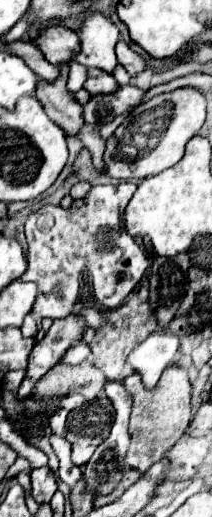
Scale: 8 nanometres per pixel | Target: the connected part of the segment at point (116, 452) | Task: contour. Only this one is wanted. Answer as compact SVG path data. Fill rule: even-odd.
M109 381L105 385L105 393L107 397L113 401L113 407L115 407L115 423L113 423L113 429L111 429L111 435L97 447L97 451L93 453L93 457L89 459L89 463L83 467L83 481L85 481L85 491L91 493L93 497L95 495L109 495L117 483L121 481L123 473L125 473L125 455L127 455L127 449L129 449L129 439L131 439L131 433L129 433L129 413L131 413L131 399L123 387L123 383L113 383Z

